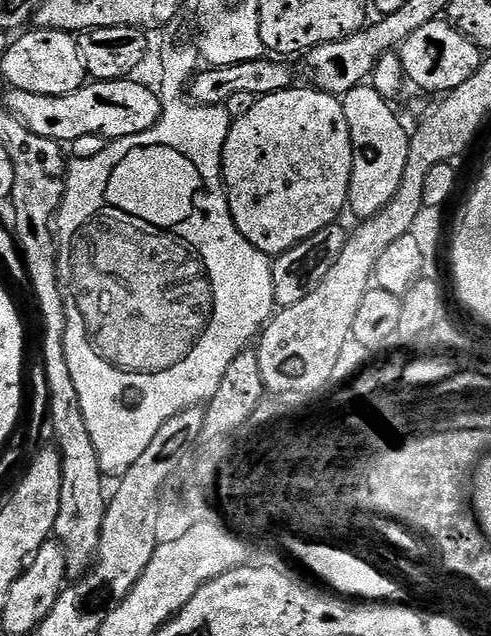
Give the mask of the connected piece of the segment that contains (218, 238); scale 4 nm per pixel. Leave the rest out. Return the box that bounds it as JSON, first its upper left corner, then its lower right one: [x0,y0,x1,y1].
[57,54,277,474]

